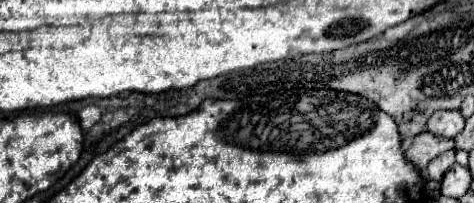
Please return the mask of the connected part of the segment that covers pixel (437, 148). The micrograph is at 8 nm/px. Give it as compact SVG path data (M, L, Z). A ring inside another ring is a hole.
M424 131L412 139L412 143L406 151L406 157L412 163L416 163L418 169L424 169L434 157L442 155L448 149L454 149L454 139L442 139L442 137L436 137L432 133Z

